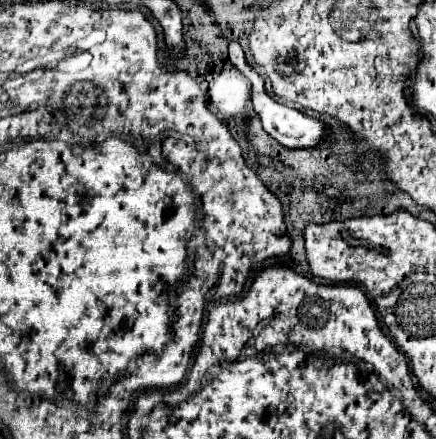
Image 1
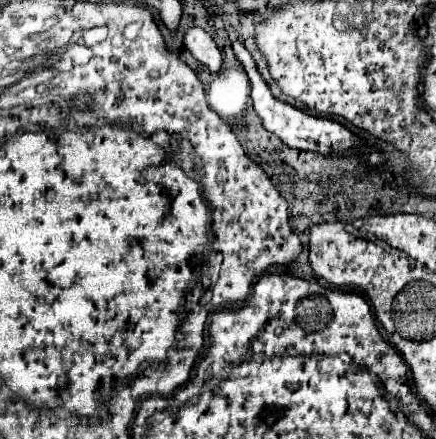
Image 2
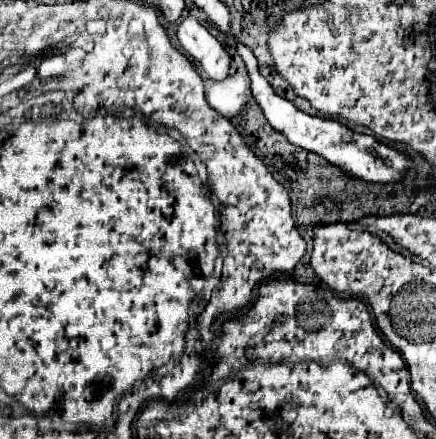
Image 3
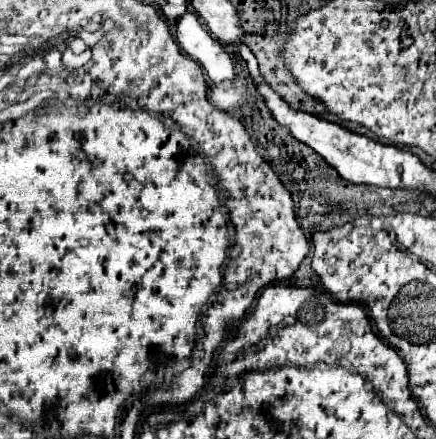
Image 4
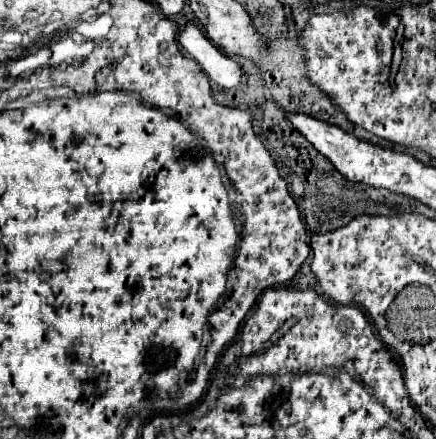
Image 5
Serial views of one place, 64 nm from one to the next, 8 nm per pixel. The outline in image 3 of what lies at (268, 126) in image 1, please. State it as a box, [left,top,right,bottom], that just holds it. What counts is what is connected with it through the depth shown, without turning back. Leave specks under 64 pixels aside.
[236,44,410,182]

